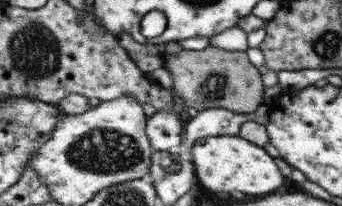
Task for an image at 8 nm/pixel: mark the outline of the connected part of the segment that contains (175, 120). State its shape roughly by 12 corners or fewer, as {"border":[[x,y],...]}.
{"border":[[156,111],[146,131],[154,151],[176,151],[183,125],[175,111]]}

